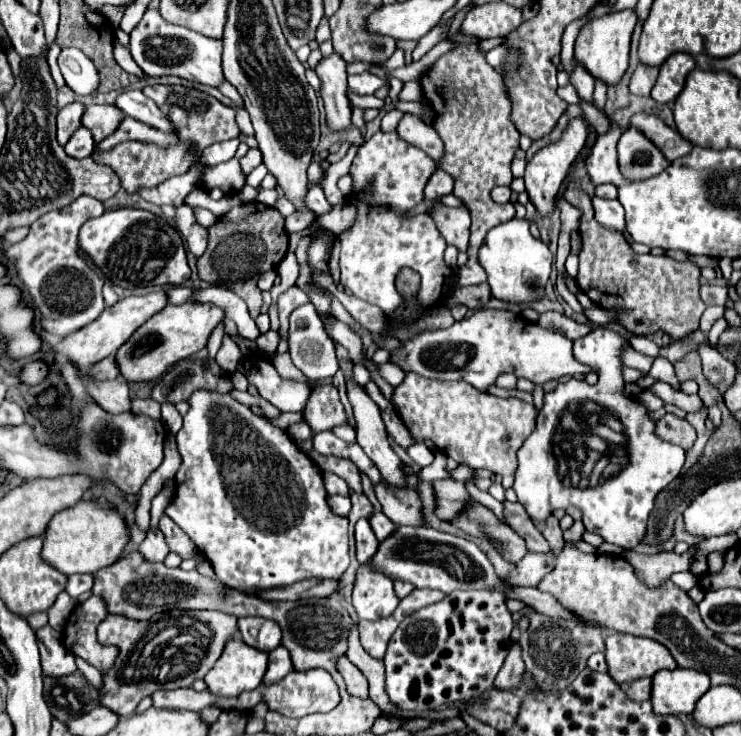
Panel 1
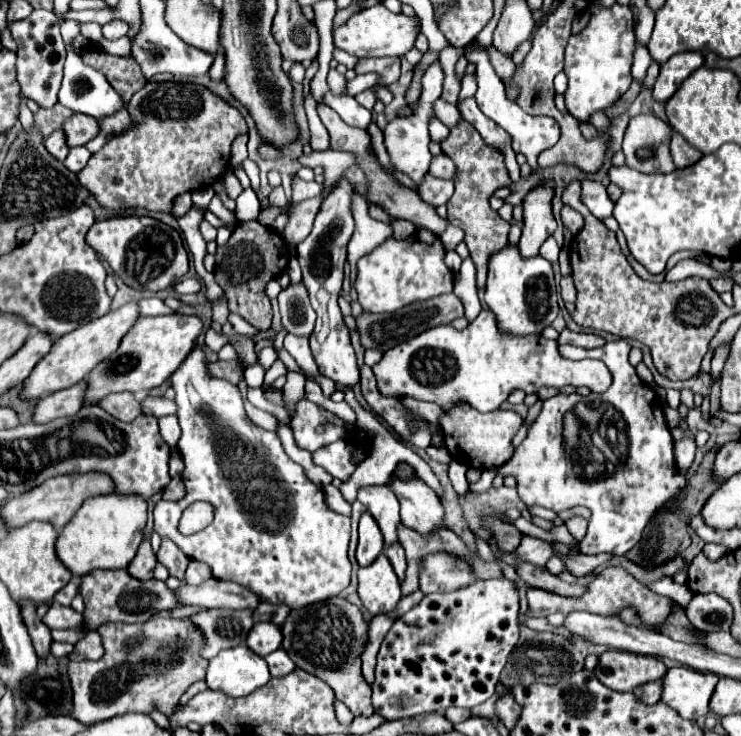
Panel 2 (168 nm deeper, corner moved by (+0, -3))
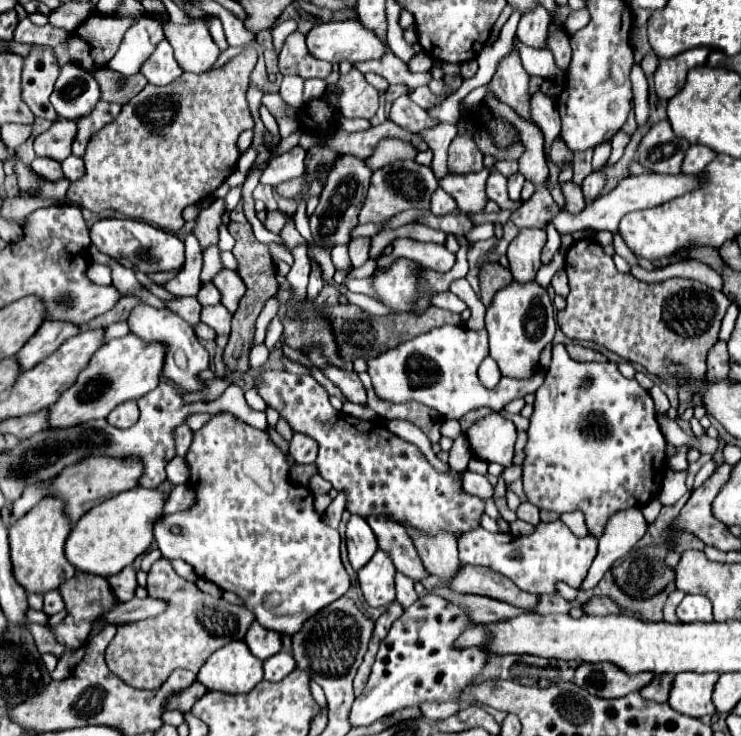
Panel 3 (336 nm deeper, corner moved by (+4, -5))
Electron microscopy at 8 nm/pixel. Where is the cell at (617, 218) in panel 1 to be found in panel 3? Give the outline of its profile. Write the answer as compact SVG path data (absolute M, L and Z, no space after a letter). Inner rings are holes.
M593 171L593 173L589 173L585 177L581 189L583 189L583 197L585 197L585 203L587 205L591 205L599 197L603 185L605 185L605 179L603 179L603 173L601 171Z

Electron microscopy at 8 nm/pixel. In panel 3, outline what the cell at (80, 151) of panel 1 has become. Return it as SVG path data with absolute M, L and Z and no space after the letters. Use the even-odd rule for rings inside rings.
M69 155L65 161L61 161L61 167L63 167L63 175L65 175L69 181L77 181L77 179L83 177L83 173L85 173L83 159L77 157L77 155Z

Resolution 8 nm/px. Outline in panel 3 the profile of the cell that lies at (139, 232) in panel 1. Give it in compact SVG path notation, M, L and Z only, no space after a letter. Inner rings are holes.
M101 219L91 227L91 243L105 255L117 259L129 259L141 273L167 273L179 271L185 263L183 243L159 227L135 219Z

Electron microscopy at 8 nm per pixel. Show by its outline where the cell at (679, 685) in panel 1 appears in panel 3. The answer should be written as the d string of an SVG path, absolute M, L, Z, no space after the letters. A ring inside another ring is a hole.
M677 673L669 693L669 705L689 717L713 715L711 693L717 679L719 673Z

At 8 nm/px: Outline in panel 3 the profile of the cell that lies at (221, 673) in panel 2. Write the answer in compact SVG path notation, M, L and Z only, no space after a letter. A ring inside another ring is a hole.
M233 641L217 649L197 673L197 681L207 689L223 693L249 693L263 679L263 667L243 641Z

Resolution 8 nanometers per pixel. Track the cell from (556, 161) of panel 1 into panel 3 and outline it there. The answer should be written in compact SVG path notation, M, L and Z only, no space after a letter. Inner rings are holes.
M521 229L519 235L511 241L507 249L509 269L513 279L517 281L531 281L541 265L541 251L545 247L547 235L543 229Z

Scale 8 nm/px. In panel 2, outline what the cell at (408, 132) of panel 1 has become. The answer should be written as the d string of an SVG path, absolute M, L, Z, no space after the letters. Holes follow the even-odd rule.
M439 155L439 157L433 157L429 173L433 177L439 177L439 179L455 179L455 173L457 171L455 171L453 161L447 155Z

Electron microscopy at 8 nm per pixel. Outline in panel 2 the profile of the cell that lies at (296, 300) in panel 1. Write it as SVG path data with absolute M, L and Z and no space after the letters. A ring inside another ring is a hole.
M287 372L283 393L284 400L287 404L287 411L292 418L295 413L297 403L305 395L305 377L296 372Z

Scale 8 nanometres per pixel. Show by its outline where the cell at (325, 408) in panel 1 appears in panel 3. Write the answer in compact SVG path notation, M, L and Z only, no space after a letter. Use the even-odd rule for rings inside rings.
M293 433L289 453L297 463L313 463L317 459L317 443L303 433Z

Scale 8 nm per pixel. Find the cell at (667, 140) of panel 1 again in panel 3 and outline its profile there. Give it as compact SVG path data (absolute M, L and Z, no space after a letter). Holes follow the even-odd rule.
M691 145L685 153L685 161L681 163L681 173L685 175L697 175L701 169L715 157L717 153L707 149L705 145Z

